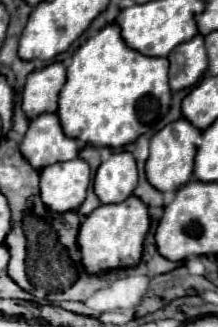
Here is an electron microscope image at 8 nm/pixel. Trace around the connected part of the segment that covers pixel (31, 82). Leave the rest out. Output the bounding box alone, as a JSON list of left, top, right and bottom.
[22,63,66,119]

